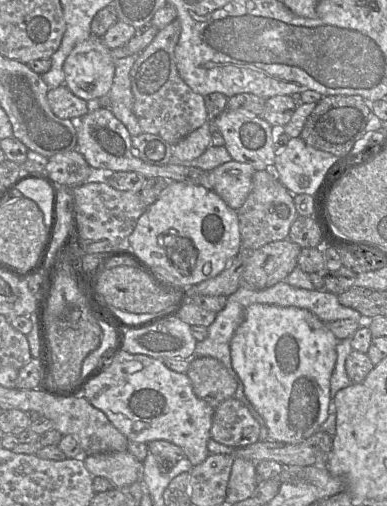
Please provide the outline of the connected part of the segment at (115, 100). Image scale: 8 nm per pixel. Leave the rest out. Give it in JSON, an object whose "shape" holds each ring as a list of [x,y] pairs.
{"shape":[[[131,54],[126,58],[114,59],[115,75],[112,87],[105,97],[98,98],[99,102],[95,103],[110,109],[132,137],[142,133],[133,110],[133,93],[130,80],[130,71],[138,55]]]}

